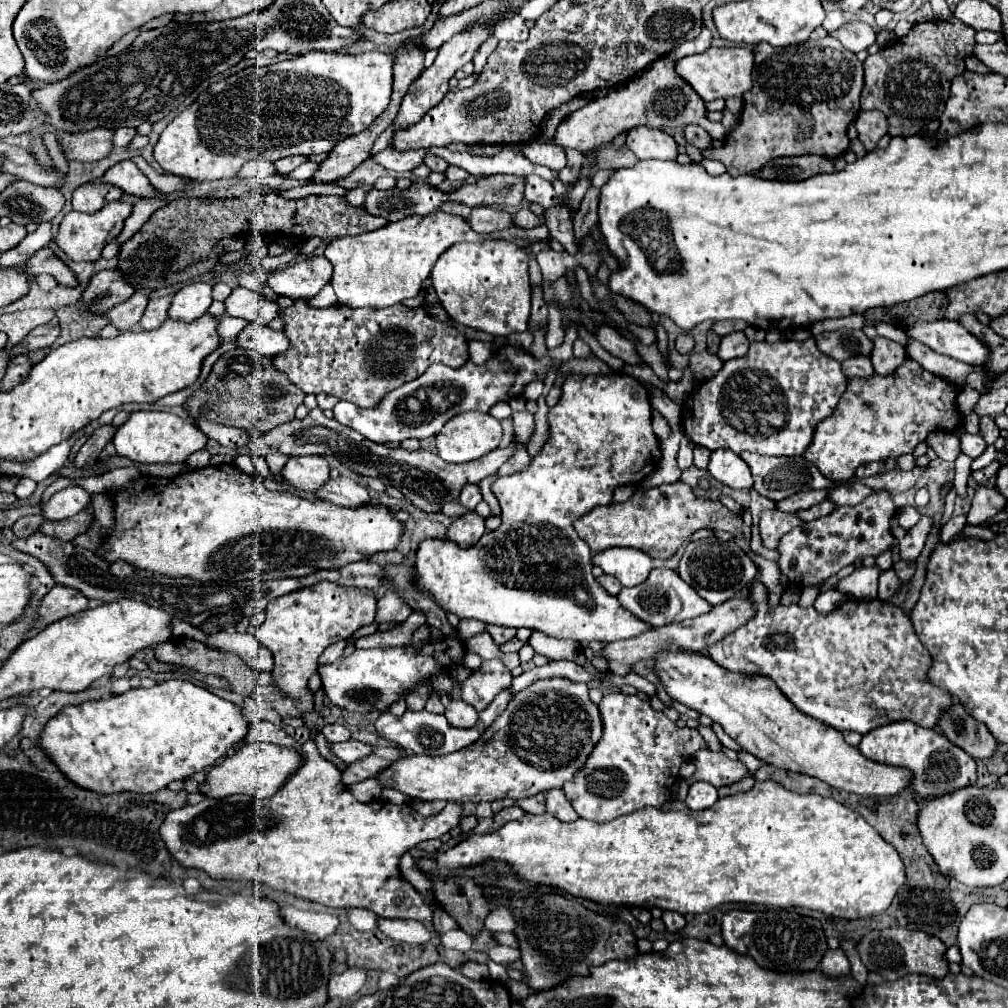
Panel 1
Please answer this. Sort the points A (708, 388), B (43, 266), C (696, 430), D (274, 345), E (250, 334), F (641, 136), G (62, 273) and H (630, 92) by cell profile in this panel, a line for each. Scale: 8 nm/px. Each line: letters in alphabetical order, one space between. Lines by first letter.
A C
B G
D E
F
H

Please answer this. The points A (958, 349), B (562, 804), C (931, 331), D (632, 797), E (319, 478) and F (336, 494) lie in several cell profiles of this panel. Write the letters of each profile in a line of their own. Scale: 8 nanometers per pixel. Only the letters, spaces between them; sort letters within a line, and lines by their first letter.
A C
B
D
E
F

